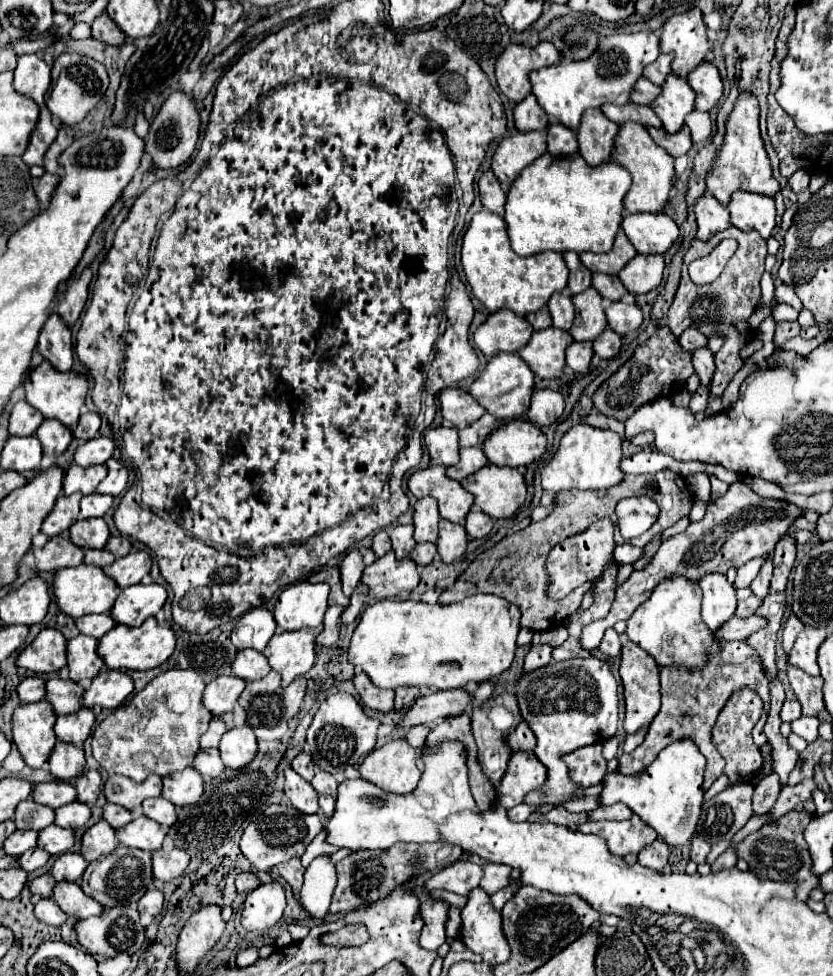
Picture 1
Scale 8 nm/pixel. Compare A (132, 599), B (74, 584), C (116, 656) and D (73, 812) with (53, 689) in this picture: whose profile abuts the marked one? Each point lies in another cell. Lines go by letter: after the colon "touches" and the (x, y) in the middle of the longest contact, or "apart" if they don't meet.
A: apart
B: apart
C: apart
D: apart

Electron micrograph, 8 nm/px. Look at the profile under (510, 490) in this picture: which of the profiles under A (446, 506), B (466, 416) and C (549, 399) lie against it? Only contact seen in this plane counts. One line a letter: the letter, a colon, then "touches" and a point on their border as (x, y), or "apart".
A: touches (469, 493)
B: apart
C: apart

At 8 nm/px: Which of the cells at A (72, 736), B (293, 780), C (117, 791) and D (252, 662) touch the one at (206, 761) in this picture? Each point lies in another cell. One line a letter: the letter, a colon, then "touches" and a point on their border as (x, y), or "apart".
A: apart
B: apart
C: apart
D: apart

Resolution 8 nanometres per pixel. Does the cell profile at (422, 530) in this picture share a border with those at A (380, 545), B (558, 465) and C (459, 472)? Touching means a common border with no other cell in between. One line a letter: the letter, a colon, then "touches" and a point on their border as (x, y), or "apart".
A: apart
B: apart
C: apart

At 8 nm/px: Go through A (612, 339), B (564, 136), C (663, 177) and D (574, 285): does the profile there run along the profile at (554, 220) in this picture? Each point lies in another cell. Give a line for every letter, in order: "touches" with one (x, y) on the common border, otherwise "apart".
A: apart
B: touches (561, 157)
C: touches (631, 182)
D: touches (573, 251)

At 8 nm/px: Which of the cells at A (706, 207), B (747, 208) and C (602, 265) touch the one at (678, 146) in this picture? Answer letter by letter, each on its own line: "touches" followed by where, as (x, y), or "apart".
A: apart
B: apart
C: apart

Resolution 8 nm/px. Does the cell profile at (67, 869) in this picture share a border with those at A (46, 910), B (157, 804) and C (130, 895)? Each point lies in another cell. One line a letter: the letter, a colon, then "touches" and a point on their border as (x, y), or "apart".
A: apart
B: apart
C: touches (84, 872)

